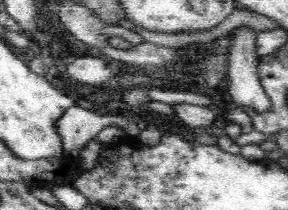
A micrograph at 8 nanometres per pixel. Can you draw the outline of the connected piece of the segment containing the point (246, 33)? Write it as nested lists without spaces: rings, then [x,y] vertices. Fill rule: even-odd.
[[[242,26],[230,32],[231,45],[227,51],[228,92],[239,107],[267,111],[271,108],[271,99],[265,95],[263,86],[259,83],[259,74],[256,73],[260,59],[256,52],[257,36],[258,31],[249,26]]]

